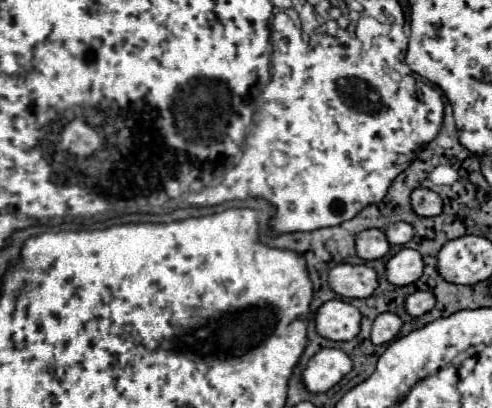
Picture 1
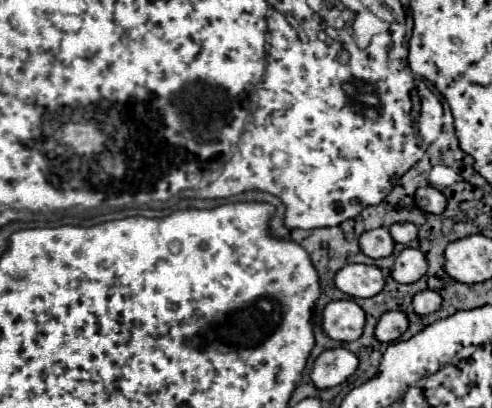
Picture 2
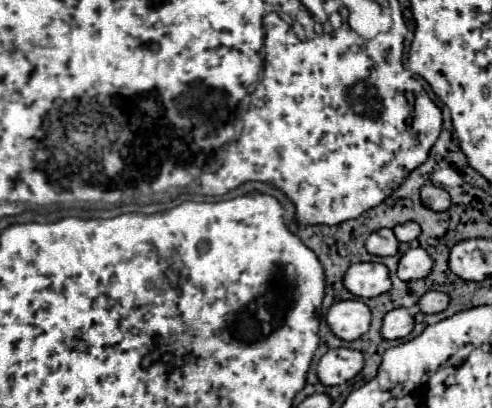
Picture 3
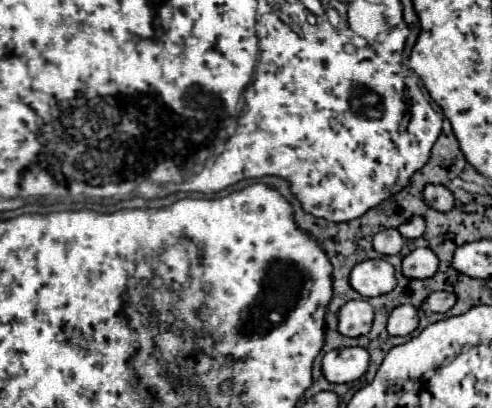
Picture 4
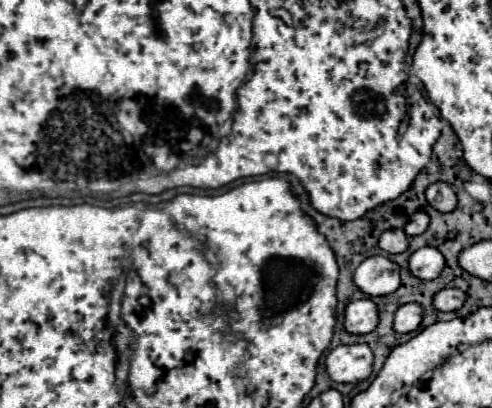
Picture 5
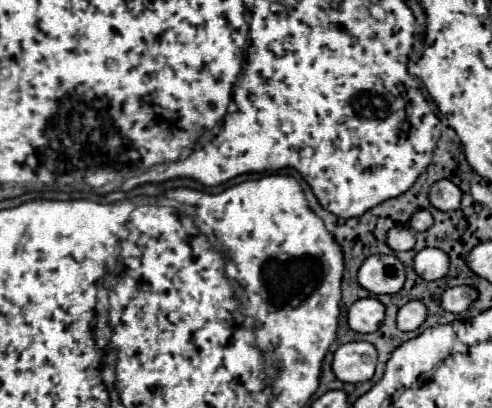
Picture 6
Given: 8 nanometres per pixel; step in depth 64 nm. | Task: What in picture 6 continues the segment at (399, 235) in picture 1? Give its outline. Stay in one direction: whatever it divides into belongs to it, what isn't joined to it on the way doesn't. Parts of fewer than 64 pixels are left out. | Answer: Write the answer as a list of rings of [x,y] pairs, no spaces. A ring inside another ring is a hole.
[[[418,210],[418,212],[412,216],[412,220],[410,220],[410,228],[416,230],[416,232],[424,232],[424,230],[428,230],[432,224],[434,224],[434,218],[432,218],[432,214],[430,214],[428,210]]]

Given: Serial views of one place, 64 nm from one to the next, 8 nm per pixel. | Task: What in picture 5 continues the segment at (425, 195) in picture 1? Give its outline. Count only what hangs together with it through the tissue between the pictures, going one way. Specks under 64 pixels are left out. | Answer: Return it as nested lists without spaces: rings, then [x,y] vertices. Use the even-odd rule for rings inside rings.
[[[446,182],[430,184],[428,190],[426,190],[426,200],[438,212],[452,212],[456,208],[456,204],[458,204],[454,188],[450,184],[446,184]]]

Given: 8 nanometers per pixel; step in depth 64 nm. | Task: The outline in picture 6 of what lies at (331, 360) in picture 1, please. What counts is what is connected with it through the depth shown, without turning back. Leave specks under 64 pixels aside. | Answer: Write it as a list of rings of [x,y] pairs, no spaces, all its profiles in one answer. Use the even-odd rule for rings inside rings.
[[[368,342],[342,344],[332,358],[332,372],[340,382],[366,382],[374,376],[376,348]]]

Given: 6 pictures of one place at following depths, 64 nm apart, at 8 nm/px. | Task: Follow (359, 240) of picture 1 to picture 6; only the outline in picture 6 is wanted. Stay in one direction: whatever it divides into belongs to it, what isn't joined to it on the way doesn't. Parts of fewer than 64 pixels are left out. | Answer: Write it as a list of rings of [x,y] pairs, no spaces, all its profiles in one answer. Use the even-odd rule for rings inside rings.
[[[392,228],[386,234],[386,246],[394,252],[410,250],[414,244],[416,244],[416,240],[414,240],[414,232],[410,228]]]

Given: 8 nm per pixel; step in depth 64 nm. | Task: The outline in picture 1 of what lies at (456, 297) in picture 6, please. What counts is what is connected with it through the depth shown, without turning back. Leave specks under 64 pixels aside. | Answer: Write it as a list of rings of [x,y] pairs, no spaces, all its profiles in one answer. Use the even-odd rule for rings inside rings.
[[[414,292],[406,298],[406,312],[410,316],[422,316],[426,312],[430,312],[436,304],[436,298],[432,292]]]

